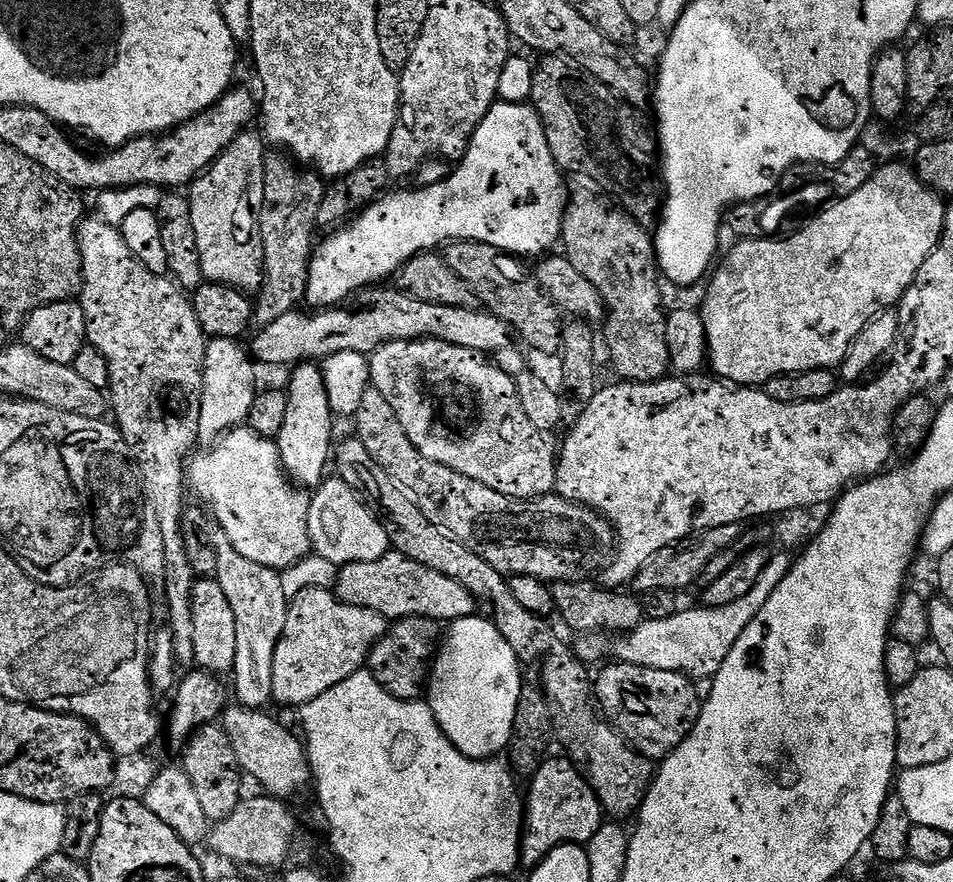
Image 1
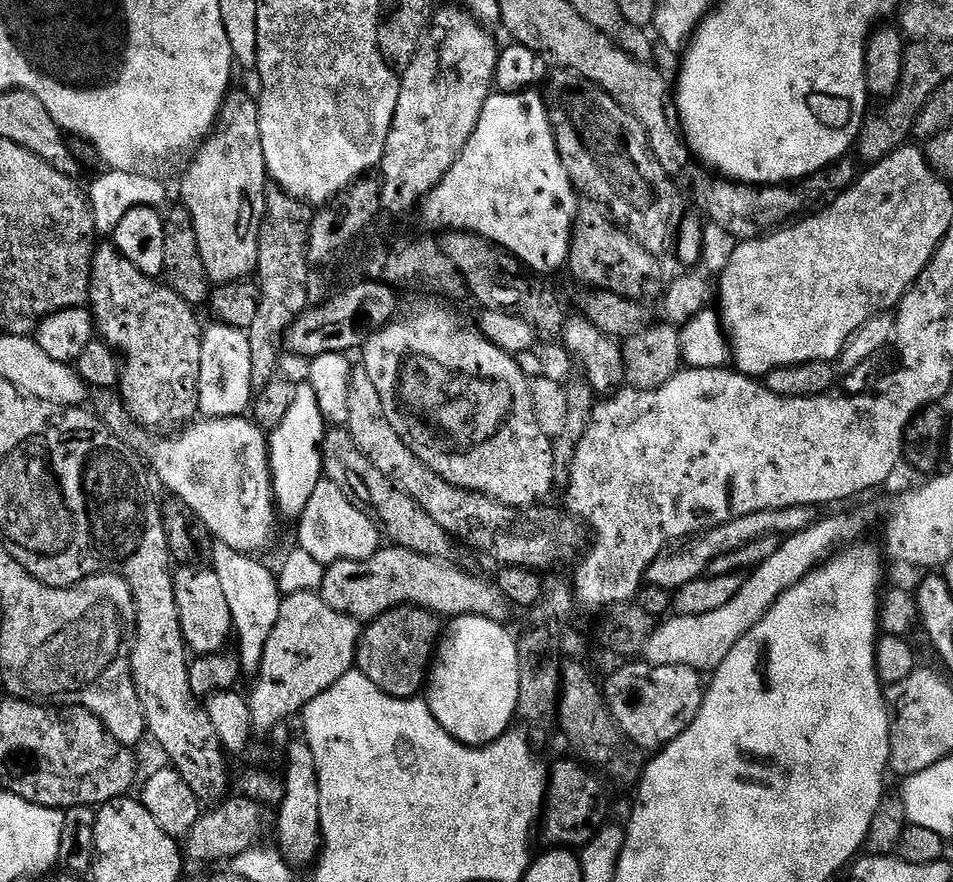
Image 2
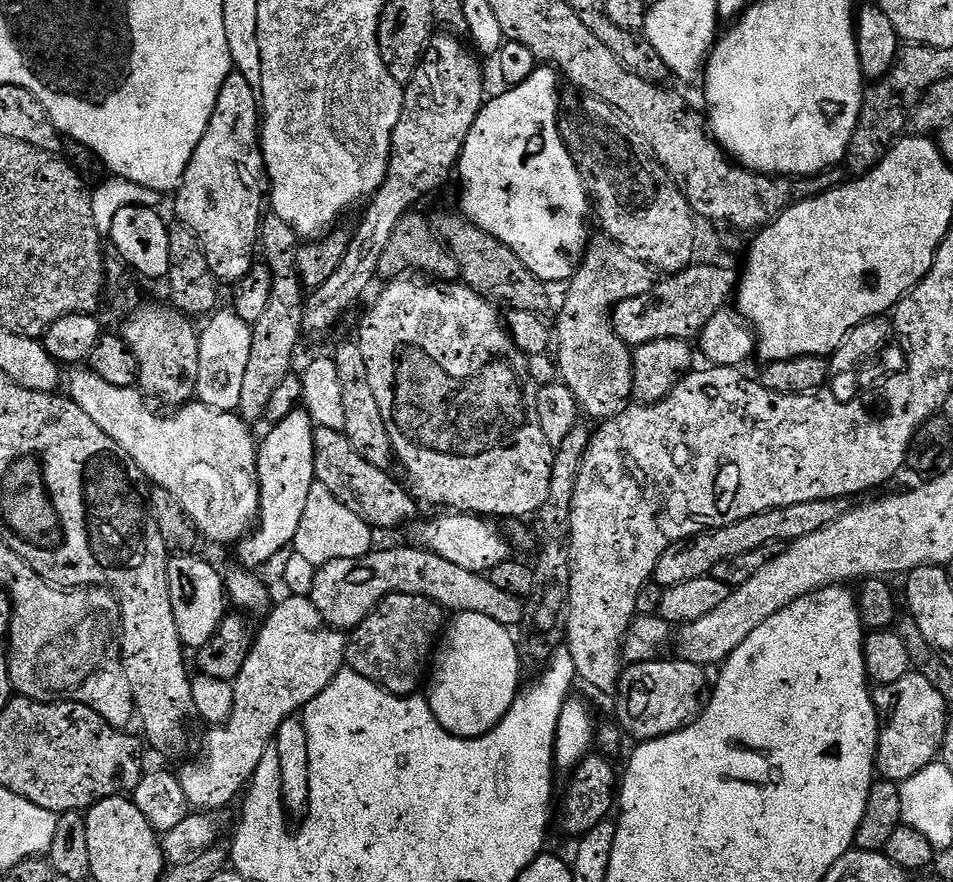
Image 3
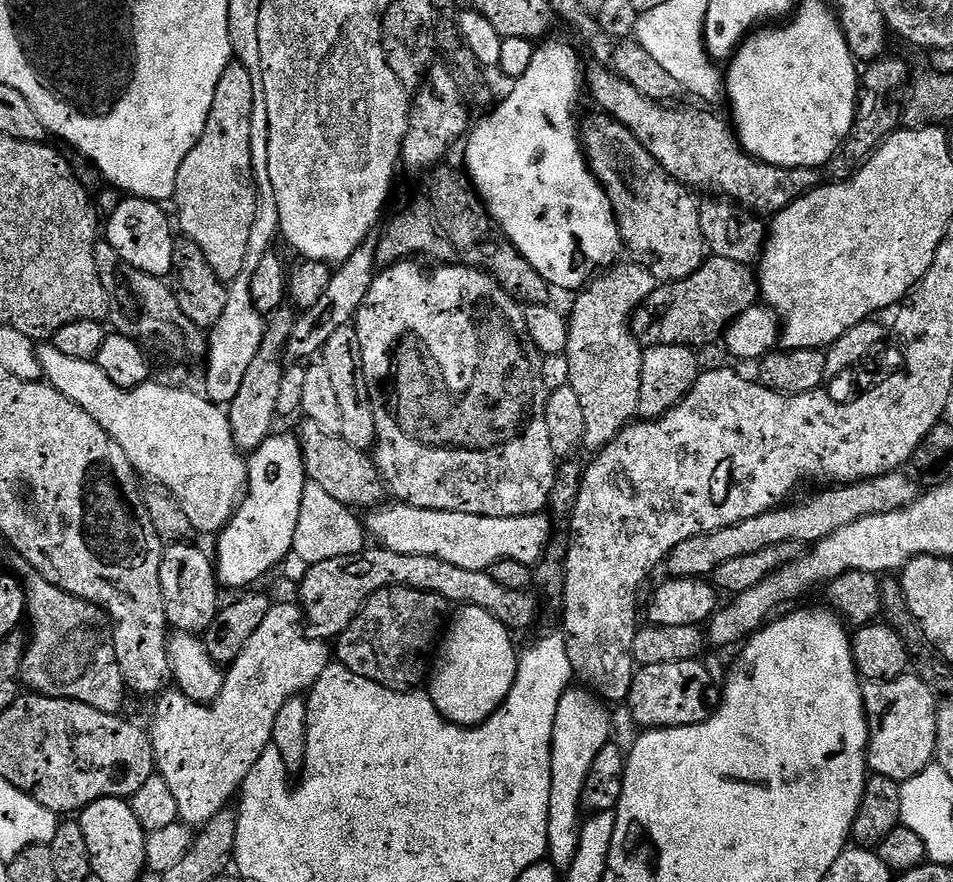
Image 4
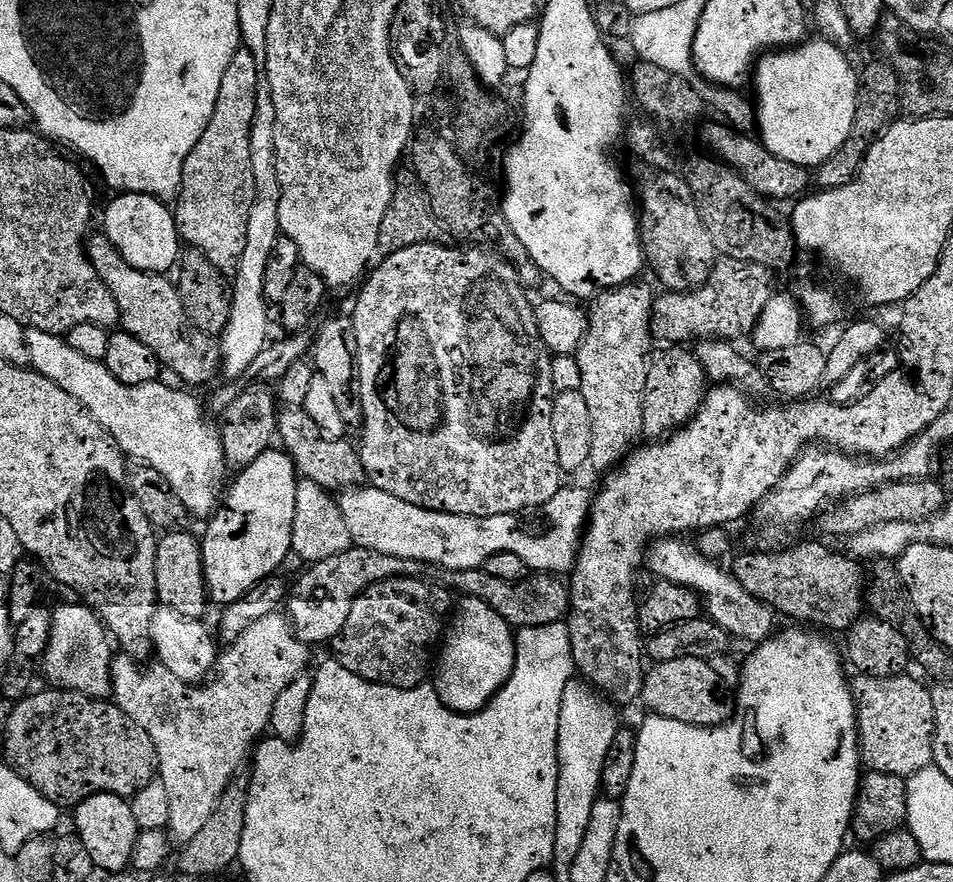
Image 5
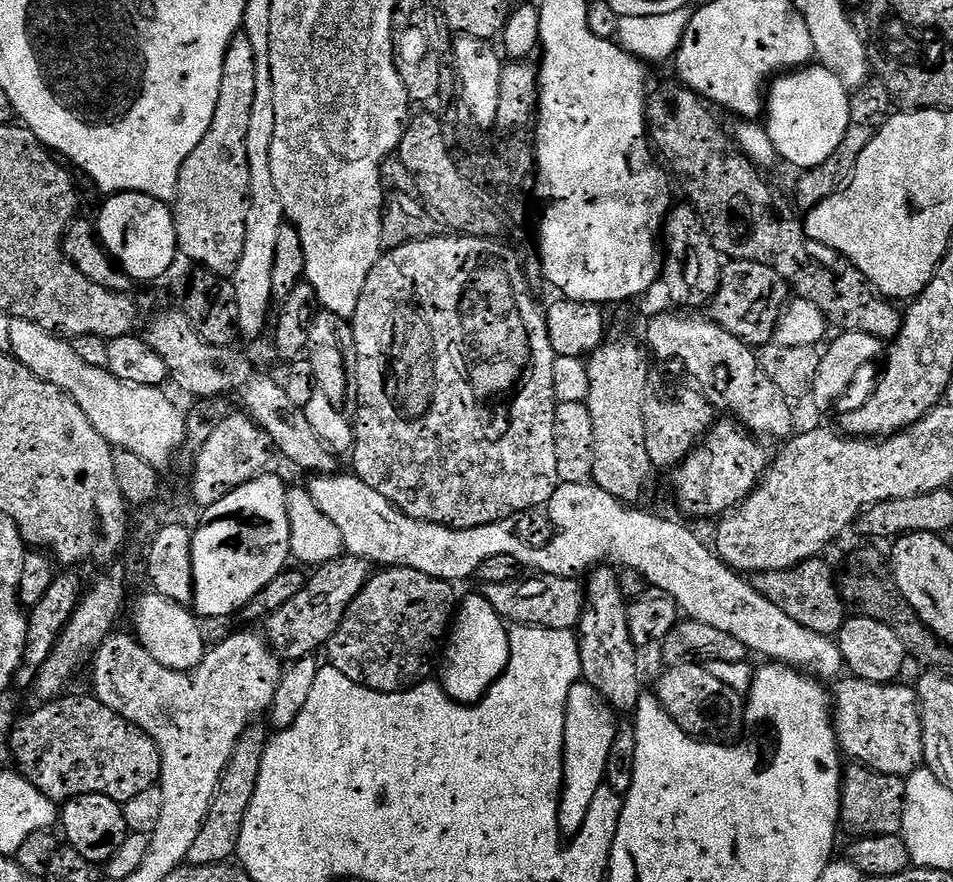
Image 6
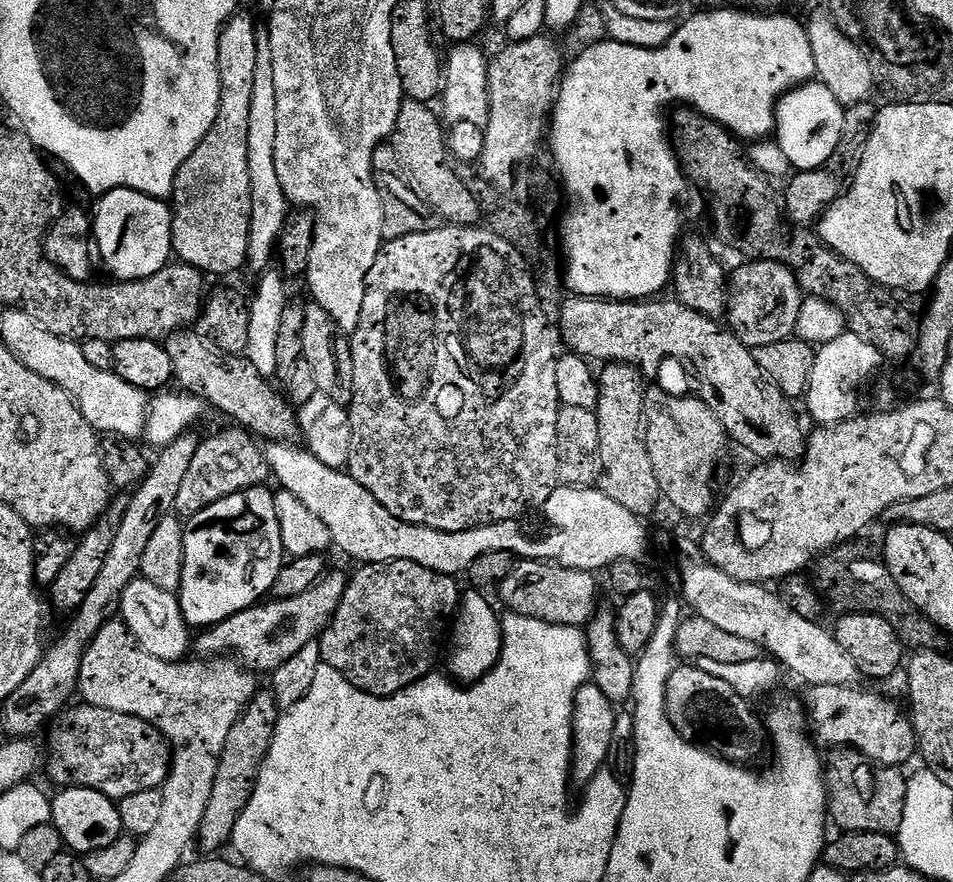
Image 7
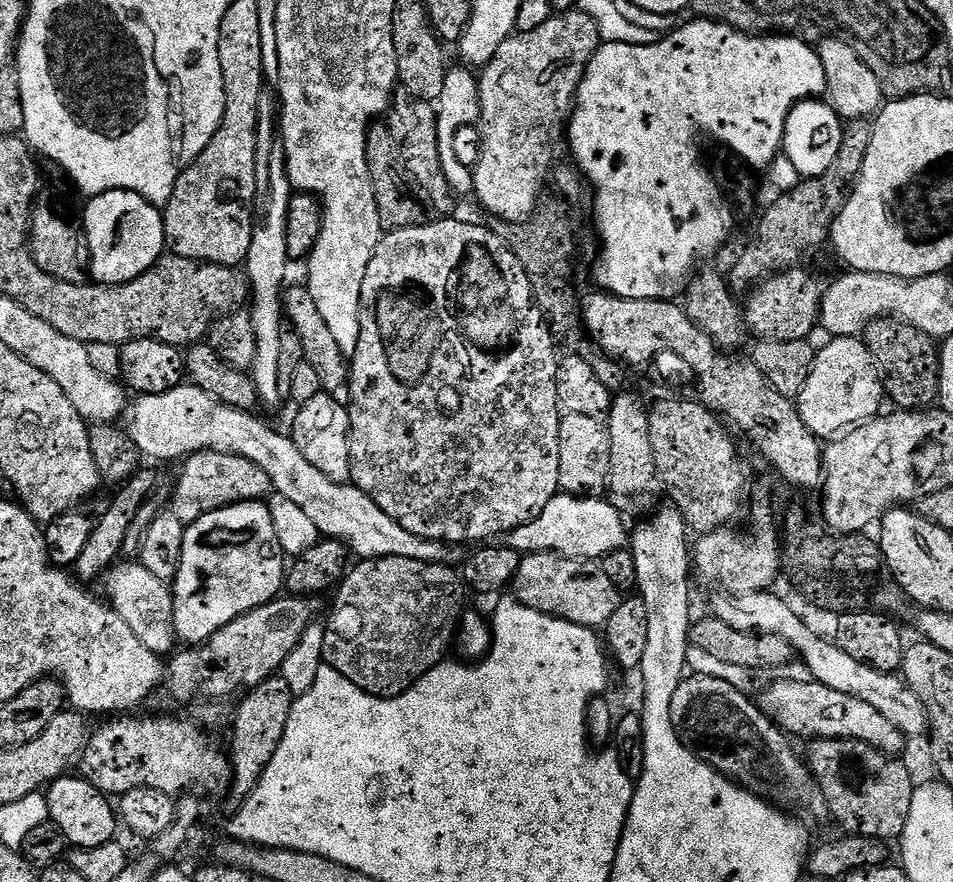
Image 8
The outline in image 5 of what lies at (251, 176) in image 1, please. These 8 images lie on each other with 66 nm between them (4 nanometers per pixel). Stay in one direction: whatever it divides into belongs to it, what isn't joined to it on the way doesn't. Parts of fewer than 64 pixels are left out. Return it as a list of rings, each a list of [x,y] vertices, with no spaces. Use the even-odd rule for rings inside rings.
[[[237,50],[226,74],[222,74],[222,84],[218,86],[218,100],[214,112],[198,146],[186,158],[184,169],[180,171],[180,190],[174,200],[176,229],[180,231],[181,241],[192,248],[197,248],[220,272],[231,273],[242,258],[246,246],[248,229],[249,201],[244,201],[244,191],[250,188],[250,142],[252,141],[252,123],[256,113],[256,95],[262,87],[262,68],[251,56],[251,51]]]

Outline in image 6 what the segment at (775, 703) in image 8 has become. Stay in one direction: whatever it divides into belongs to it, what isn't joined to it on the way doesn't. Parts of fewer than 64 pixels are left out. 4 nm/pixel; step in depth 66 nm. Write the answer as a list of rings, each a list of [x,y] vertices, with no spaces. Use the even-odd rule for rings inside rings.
[[[851,674],[835,681],[834,688],[834,723],[836,738],[845,757],[862,763],[868,768],[882,774],[907,778],[924,764],[924,731],[920,717],[920,699],[916,696],[915,687],[904,685],[904,682],[875,684],[859,680]]]

